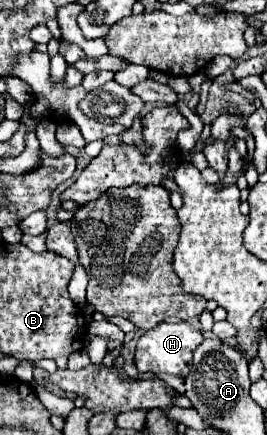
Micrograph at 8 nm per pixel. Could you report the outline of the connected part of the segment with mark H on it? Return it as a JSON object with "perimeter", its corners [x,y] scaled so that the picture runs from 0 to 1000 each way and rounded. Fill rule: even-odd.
{"perimeter":[[[670,738],[670,743],[596,743],[588,752],[573,752],[566,761],[551,761],[543,770],[521,775],[513,807],[506,807],[506,839],[528,857],[610,853],[610,857],[693,867],[715,848],[723,807],[753,793],[753,784],[760,784],[760,766],[738,747],[708,747],[708,743],[685,743],[685,738]]]}

